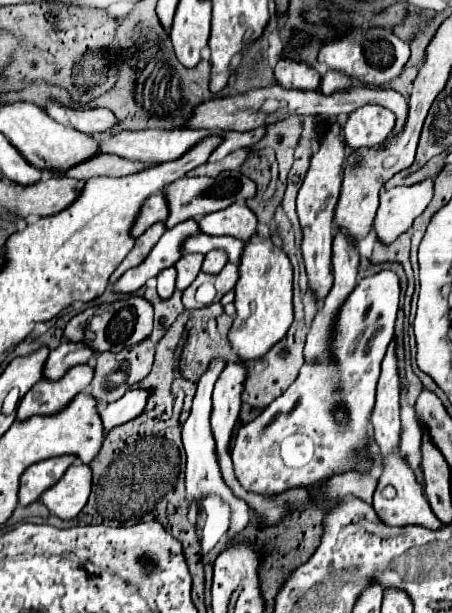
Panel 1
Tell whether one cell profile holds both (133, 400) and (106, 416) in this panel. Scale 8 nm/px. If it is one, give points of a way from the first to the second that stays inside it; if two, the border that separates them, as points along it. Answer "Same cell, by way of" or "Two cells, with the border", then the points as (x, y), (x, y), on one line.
Same cell, by way of (119, 408)

